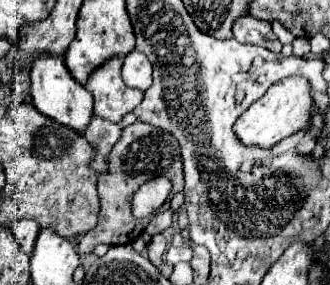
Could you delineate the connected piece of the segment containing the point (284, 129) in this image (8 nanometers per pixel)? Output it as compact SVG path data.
M286 77L284 81L270 87L262 99L258 99L254 105L250 105L246 113L238 117L238 121L234 123L234 133L238 141L244 143L246 147L270 149L272 145L280 143L282 139L306 127L310 117L312 117L312 97L308 81L300 77Z

